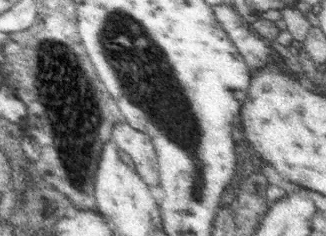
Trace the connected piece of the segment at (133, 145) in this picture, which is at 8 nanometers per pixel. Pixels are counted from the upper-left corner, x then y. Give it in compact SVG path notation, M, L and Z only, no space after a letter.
M124 120L112 126L112 140L132 158L133 169L148 186L159 184L159 164L153 142L136 125Z

